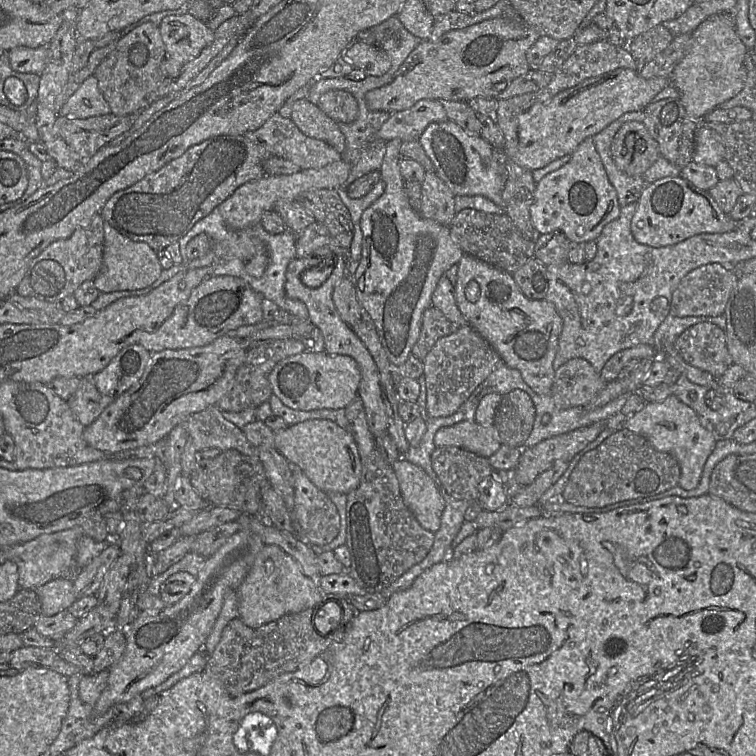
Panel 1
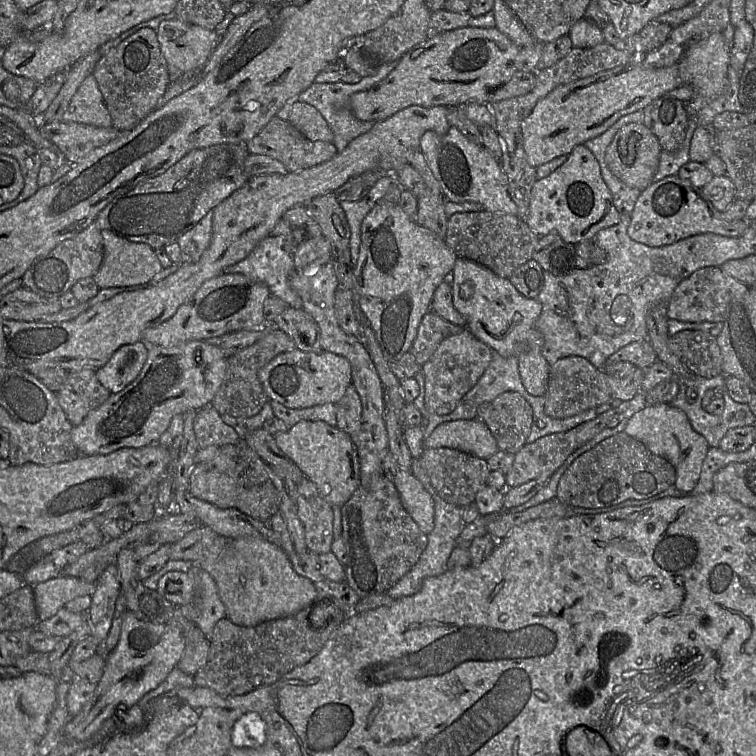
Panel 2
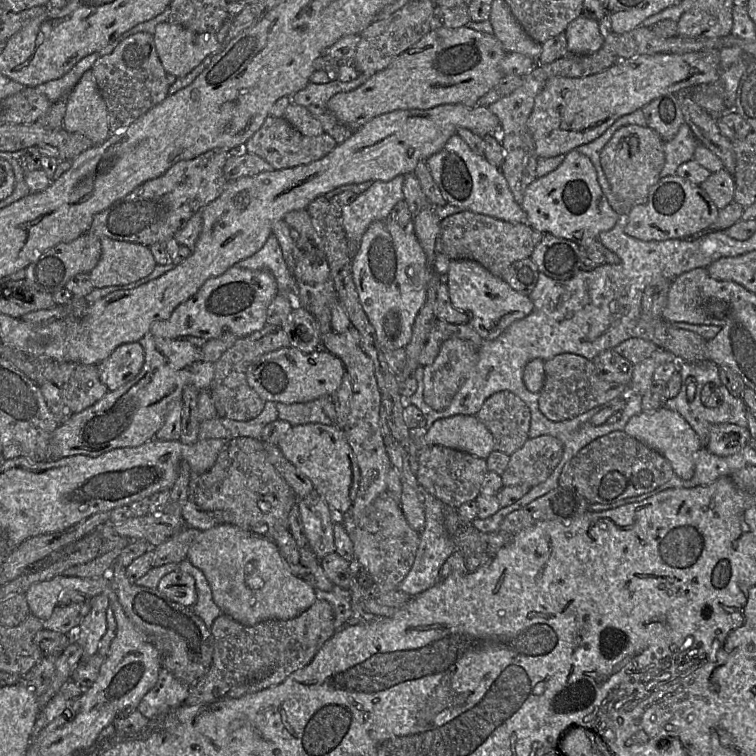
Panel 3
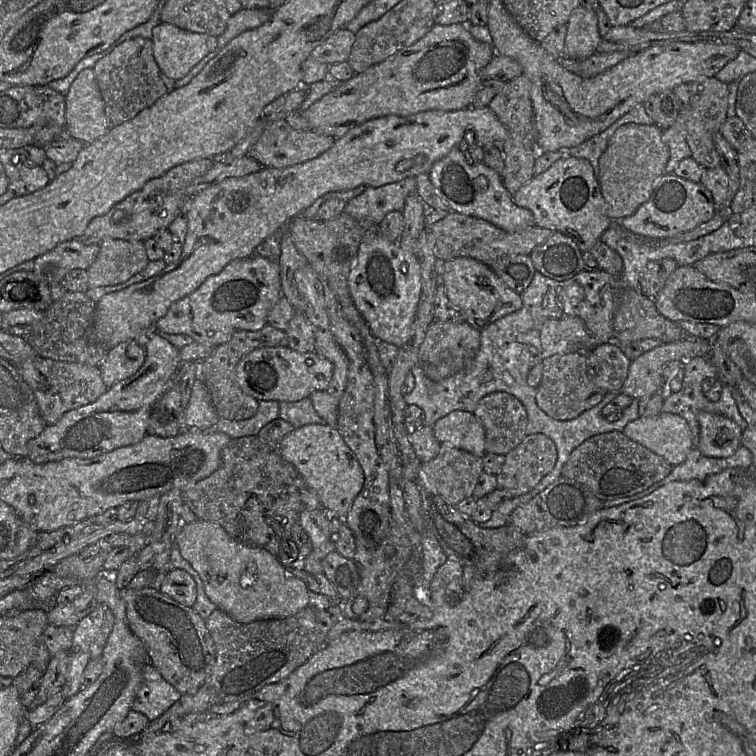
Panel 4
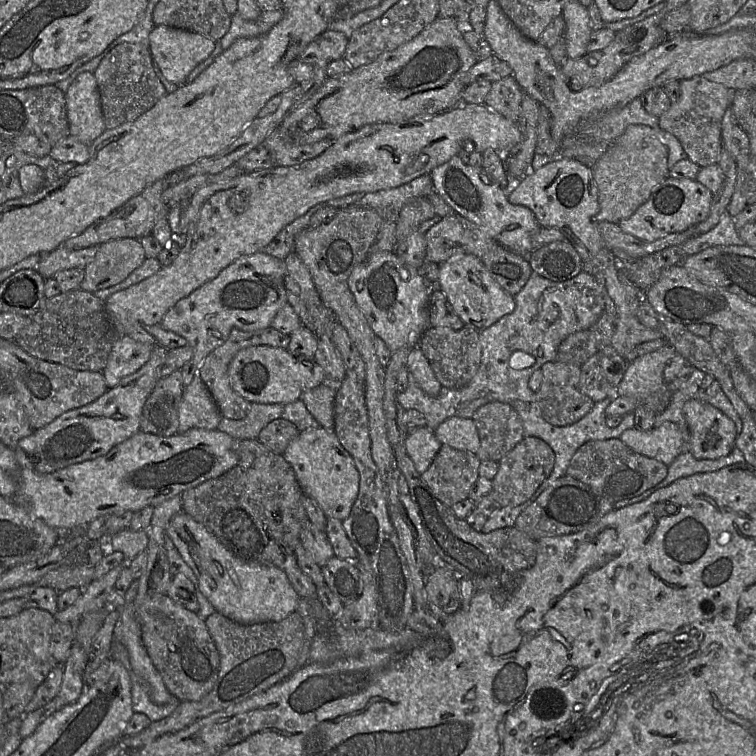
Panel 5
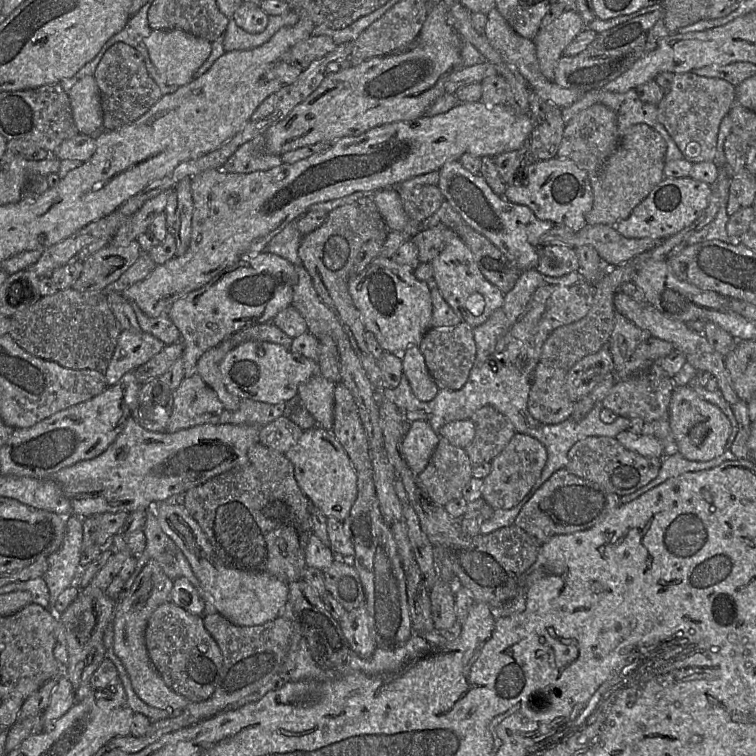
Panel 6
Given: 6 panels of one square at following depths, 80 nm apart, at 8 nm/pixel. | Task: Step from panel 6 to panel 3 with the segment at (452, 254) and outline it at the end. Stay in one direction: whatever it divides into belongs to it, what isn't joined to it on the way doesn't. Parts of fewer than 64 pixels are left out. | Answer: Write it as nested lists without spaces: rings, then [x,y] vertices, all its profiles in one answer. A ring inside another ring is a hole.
[[[451,260],[447,273],[449,296],[454,308],[469,316],[469,324],[483,340],[494,340],[516,320],[527,317],[534,308],[531,299],[512,289],[478,262]]]

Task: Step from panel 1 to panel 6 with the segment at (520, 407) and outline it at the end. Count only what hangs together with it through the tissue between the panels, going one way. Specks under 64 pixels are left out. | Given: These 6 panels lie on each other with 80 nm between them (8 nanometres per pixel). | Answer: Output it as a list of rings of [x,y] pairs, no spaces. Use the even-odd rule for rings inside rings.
[[[489,405],[478,409],[471,420],[475,436],[464,450],[473,465],[491,462],[516,434],[512,422]]]

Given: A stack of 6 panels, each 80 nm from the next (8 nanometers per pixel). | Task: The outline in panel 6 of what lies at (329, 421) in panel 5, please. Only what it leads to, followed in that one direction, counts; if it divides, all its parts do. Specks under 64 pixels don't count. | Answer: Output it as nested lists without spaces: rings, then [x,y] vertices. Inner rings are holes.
[[[320,373],[313,375],[298,387],[298,396],[317,424],[332,430],[334,424],[335,383]]]

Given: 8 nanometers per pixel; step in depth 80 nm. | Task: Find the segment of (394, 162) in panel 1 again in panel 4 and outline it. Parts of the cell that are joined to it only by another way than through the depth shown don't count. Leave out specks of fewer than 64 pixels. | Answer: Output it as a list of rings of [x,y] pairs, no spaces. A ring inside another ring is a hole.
[[[378,228],[371,229],[360,244],[355,264],[348,277],[348,286],[356,308],[378,341],[384,341],[399,348],[409,341],[422,293],[421,267],[416,254],[401,248],[399,242],[389,241],[379,233]]]

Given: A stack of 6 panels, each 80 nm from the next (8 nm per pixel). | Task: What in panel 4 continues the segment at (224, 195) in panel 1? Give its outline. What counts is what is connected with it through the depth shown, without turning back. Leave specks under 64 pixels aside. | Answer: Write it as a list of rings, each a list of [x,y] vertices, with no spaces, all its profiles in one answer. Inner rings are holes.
[[[203,158],[203,159],[196,159],[196,160],[192,160],[183,164],[179,164],[173,168],[171,168],[170,170],[168,170],[164,175],[151,179],[149,180],[142,189],[132,193],[131,195],[129,195],[128,197],[126,197],[124,200],[122,200],[121,202],[117,203],[115,206],[113,206],[111,208],[111,210],[106,213],[105,215],[102,216],[97,216],[95,218],[93,218],[90,223],[88,224],[87,228],[85,229],[84,233],[79,236],[78,238],[73,238],[73,239],[78,239],[80,242],[82,242],[83,244],[86,245],[91,245],[91,244],[100,244],[104,239],[107,238],[113,238],[113,239],[123,239],[123,240],[127,240],[127,241],[145,241],[149,238],[153,238],[154,235],[161,229],[166,229],[169,227],[169,225],[183,212],[186,210],[187,207],[187,200],[189,198],[187,198],[186,196],[186,188],[189,184],[191,184],[194,179],[204,175],[209,169],[211,169],[211,167],[214,164],[214,159],[211,158]]]

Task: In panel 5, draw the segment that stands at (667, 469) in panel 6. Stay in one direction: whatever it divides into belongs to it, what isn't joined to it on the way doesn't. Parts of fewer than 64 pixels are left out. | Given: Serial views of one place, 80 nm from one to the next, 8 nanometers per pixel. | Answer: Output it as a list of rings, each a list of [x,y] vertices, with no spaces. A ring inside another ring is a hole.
[[[734,447],[728,455],[717,459],[697,459],[690,451],[683,450],[671,464],[668,465],[667,475],[661,482],[639,495],[615,502],[614,507],[615,509],[619,509],[640,502],[649,497],[657,489],[665,487],[679,478],[696,473],[716,471],[727,465],[740,462],[745,462],[745,458],[743,453],[736,447]]]

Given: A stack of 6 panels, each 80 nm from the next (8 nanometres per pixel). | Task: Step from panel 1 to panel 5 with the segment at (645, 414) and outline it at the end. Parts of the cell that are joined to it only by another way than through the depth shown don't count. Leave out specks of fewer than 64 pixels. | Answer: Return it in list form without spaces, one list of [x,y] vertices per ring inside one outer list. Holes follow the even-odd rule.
[[[670,421],[650,430],[635,427],[626,429],[619,439],[634,451],[666,465],[671,464],[683,450],[687,450],[680,428]]]

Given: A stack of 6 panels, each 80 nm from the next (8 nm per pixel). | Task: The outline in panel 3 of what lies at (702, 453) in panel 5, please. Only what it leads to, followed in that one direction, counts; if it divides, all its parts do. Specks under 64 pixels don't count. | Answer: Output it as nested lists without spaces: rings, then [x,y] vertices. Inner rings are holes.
[[[721,423],[711,427],[707,450],[719,456],[728,456],[739,452],[750,441],[751,435],[747,427],[736,424]]]

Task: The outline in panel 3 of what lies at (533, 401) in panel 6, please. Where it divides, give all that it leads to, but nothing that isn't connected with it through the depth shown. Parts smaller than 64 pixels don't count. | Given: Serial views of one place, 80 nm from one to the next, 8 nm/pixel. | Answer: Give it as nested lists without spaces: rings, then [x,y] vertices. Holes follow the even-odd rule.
[[[564,353],[546,360],[545,380],[539,393],[539,408],[551,421],[564,421],[583,414],[616,398],[626,397],[628,385],[600,378],[593,362],[583,356]]]

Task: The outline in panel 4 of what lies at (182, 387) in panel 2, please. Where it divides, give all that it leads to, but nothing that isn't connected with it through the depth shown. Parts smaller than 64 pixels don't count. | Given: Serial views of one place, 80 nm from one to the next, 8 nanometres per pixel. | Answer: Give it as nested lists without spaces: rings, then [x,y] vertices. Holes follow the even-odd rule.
[[[154,328],[143,331],[136,339],[146,352],[143,366],[131,377],[122,380],[102,394],[93,403],[66,412],[55,424],[47,425],[41,434],[28,441],[27,457],[36,464],[58,461],[64,458],[94,458],[114,449],[140,442],[147,435],[151,411],[159,398],[175,385],[175,375],[181,369],[180,349],[163,338]]]

